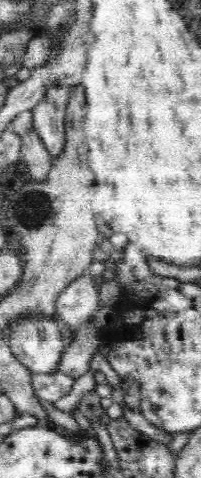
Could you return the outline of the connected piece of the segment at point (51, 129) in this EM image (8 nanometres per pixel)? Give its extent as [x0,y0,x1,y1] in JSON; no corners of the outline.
[32,85,69,160]

